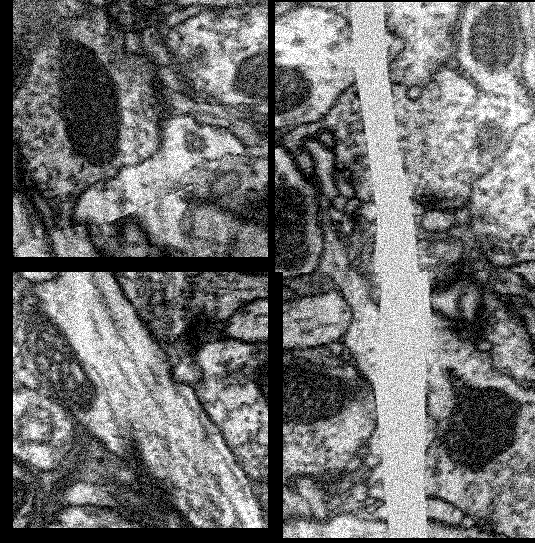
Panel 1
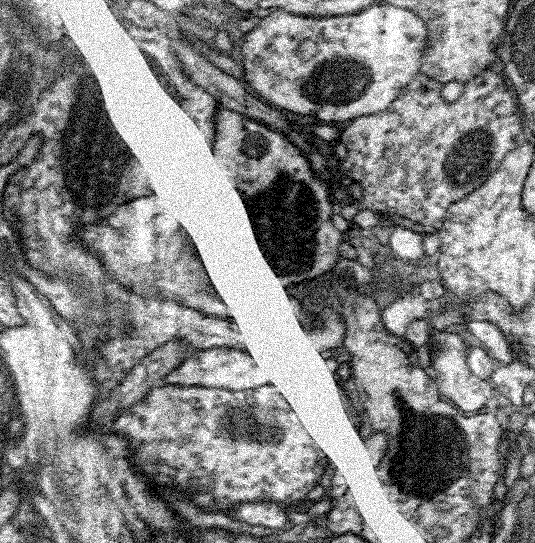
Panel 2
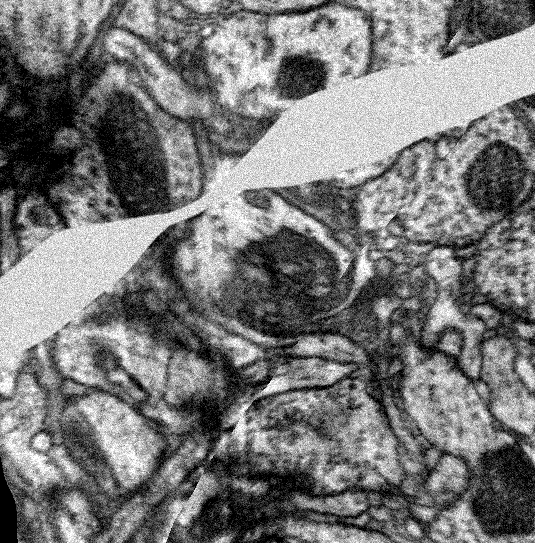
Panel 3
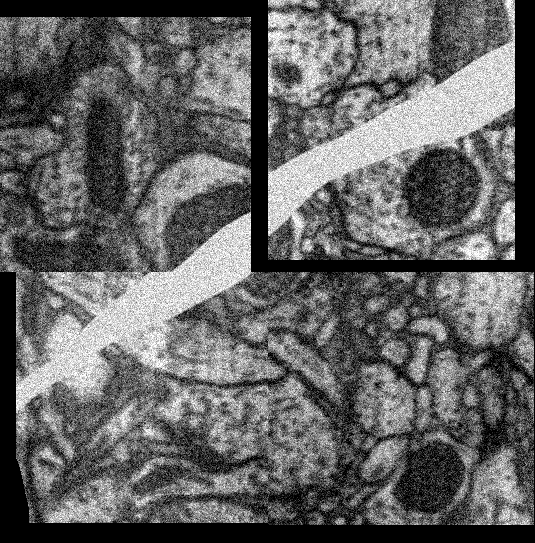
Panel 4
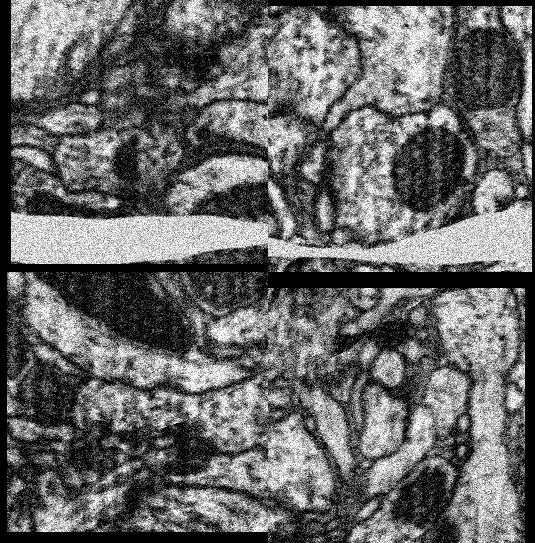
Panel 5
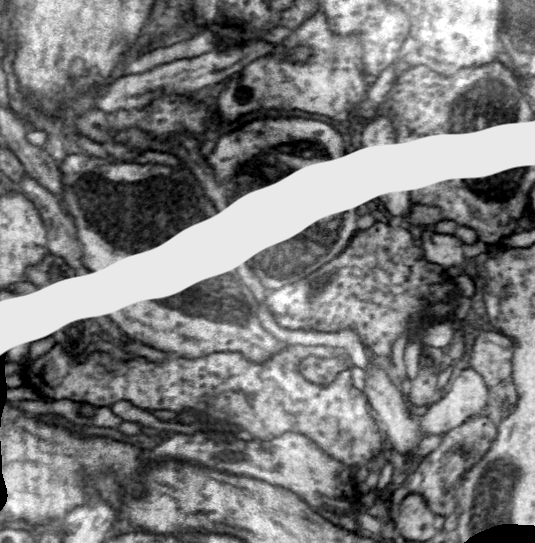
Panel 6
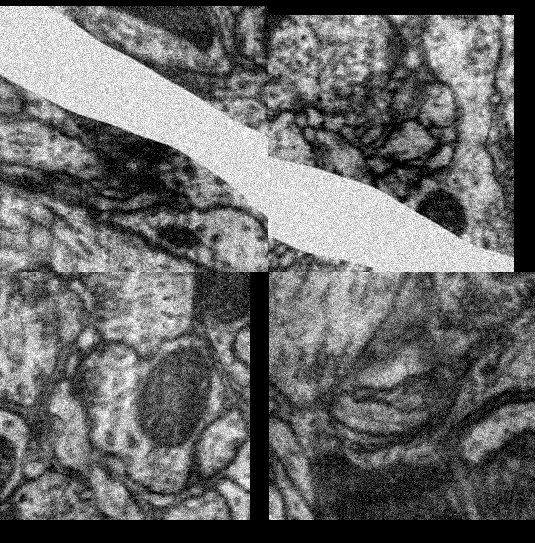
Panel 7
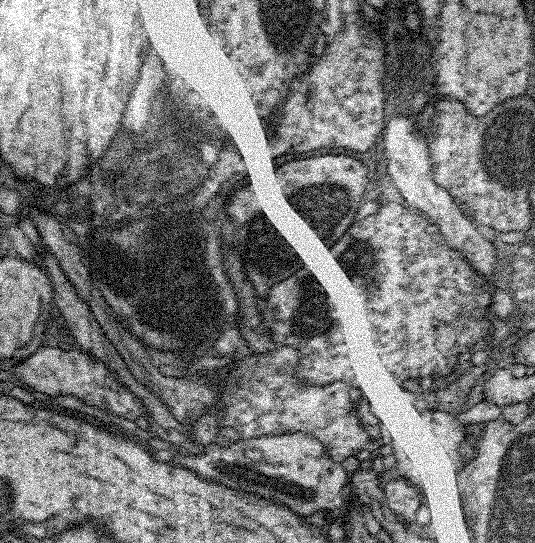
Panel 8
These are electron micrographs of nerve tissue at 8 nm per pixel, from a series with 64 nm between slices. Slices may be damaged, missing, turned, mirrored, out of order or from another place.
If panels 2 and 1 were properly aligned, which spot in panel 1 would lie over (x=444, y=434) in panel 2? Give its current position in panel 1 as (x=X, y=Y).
(x=498, y=406)

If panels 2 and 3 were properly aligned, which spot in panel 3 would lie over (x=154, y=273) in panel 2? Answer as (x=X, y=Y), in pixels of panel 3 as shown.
(x=214, y=301)

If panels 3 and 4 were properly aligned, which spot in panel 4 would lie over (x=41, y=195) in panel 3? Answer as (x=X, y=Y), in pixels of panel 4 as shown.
(x=17, y=189)

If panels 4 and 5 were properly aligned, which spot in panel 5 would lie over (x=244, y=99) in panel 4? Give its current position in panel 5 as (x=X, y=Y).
(x=267, y=77)

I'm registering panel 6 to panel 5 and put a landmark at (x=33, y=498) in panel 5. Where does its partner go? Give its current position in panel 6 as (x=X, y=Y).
(x=67, y=491)

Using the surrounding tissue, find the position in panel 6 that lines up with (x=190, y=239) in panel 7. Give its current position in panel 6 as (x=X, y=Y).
(x=253, y=461)

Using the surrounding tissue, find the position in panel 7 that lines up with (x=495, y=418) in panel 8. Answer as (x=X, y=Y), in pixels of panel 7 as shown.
(x=411, y=168)

